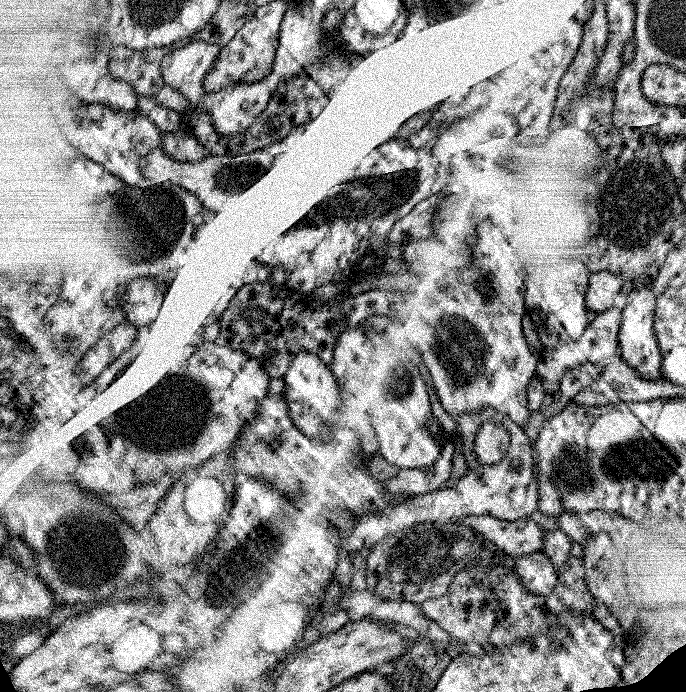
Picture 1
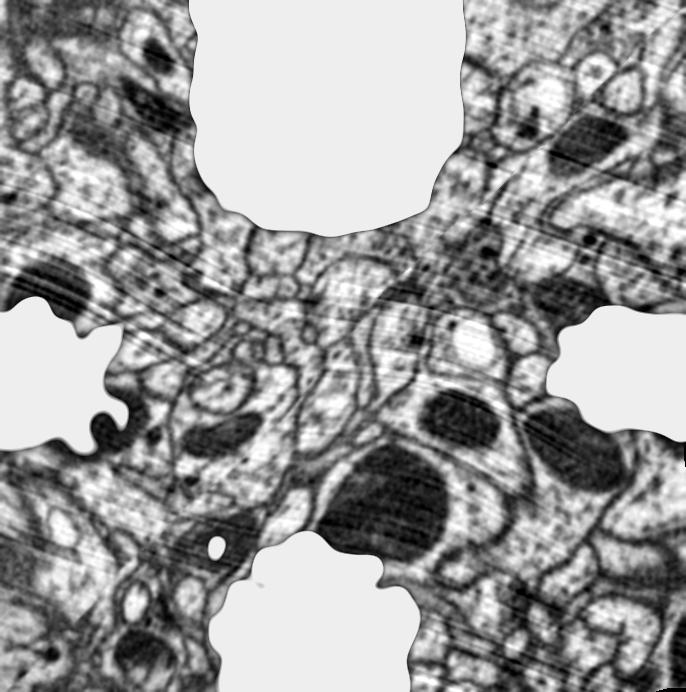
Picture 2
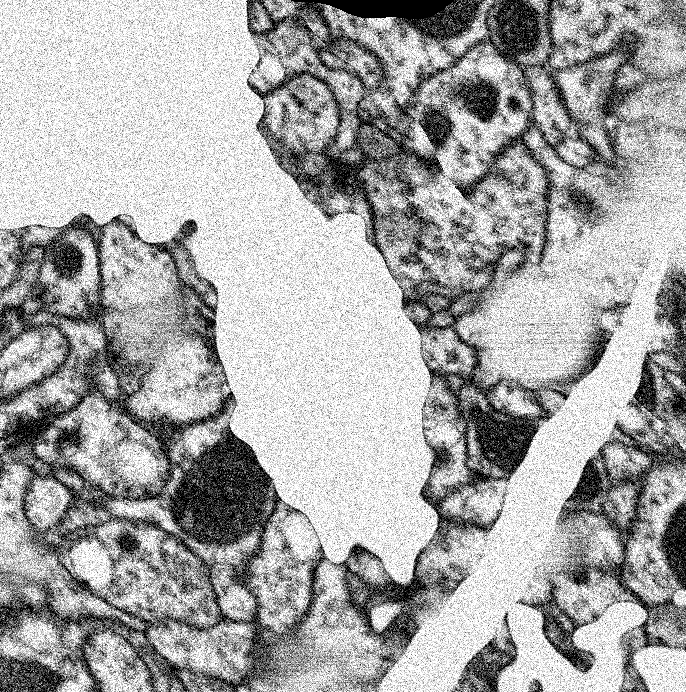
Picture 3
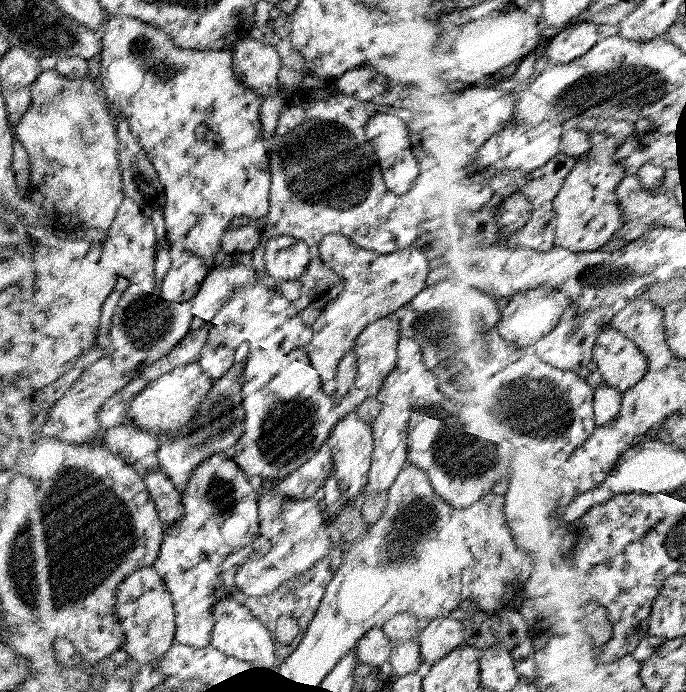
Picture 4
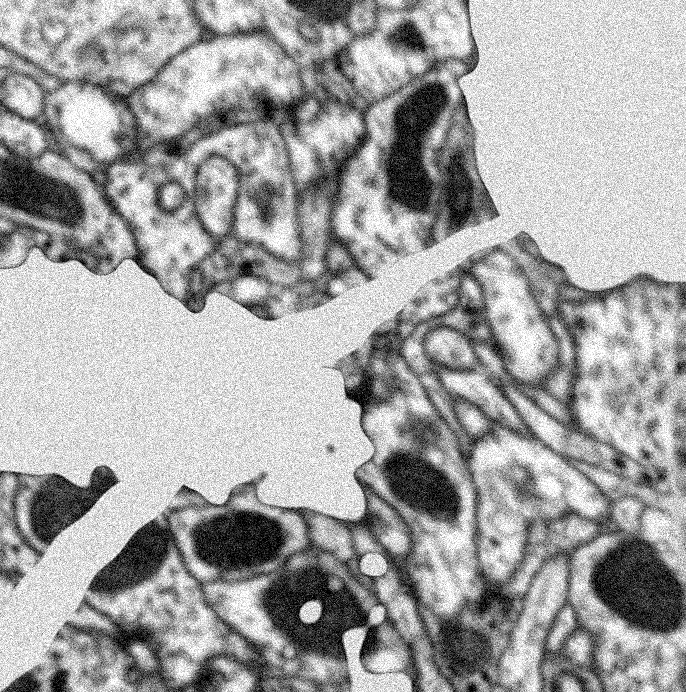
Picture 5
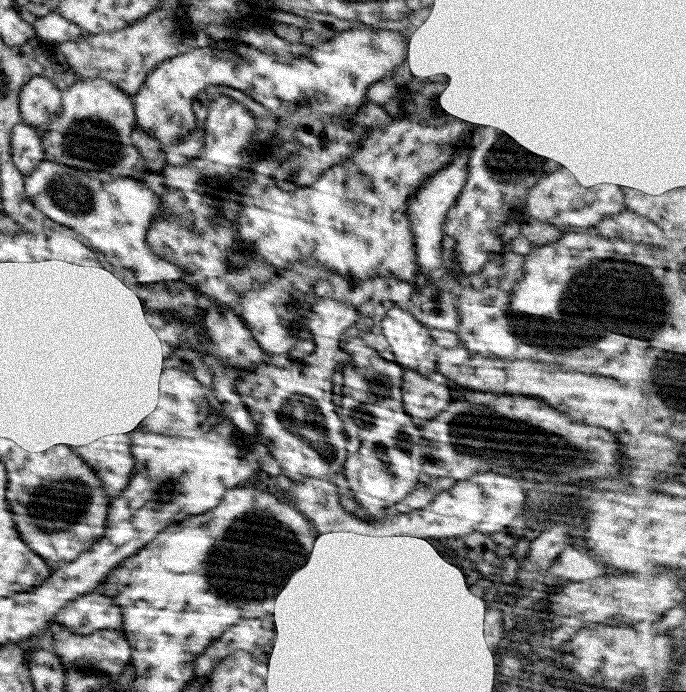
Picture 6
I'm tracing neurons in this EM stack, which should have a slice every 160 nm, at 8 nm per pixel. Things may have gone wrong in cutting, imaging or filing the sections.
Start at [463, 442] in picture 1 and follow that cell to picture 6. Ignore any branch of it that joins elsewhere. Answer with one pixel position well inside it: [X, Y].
[482, 504]

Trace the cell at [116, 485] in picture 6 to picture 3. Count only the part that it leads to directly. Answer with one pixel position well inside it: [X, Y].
[123, 461]

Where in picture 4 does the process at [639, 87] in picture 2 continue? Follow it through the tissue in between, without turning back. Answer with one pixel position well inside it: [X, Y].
[575, 41]

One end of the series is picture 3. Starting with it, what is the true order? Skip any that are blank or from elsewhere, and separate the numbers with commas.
3, 4, 5, 2, 6, 1

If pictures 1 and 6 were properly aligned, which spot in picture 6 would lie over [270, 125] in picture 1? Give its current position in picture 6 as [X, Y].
[319, 159]

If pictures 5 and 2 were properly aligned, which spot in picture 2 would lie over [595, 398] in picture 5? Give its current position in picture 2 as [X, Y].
[64, 299]

